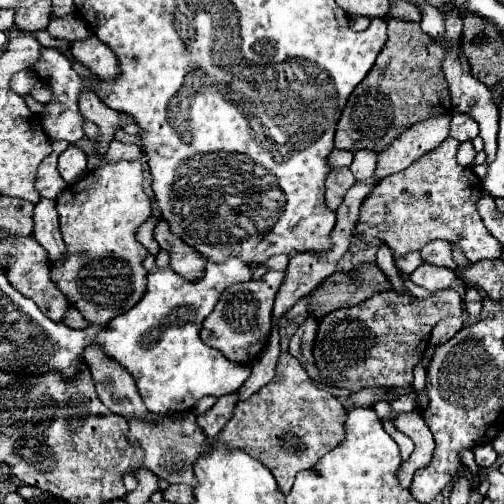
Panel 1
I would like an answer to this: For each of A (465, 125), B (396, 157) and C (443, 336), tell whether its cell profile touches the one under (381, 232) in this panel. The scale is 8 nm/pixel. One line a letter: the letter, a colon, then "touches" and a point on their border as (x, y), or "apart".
A: touches (455, 138)
B: touches (417, 159)
C: apart

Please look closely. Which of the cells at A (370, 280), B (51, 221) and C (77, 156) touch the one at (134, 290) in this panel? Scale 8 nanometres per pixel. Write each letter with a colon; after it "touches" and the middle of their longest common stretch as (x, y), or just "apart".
A: apart
B: touches (60, 233)
C: touches (78, 180)

